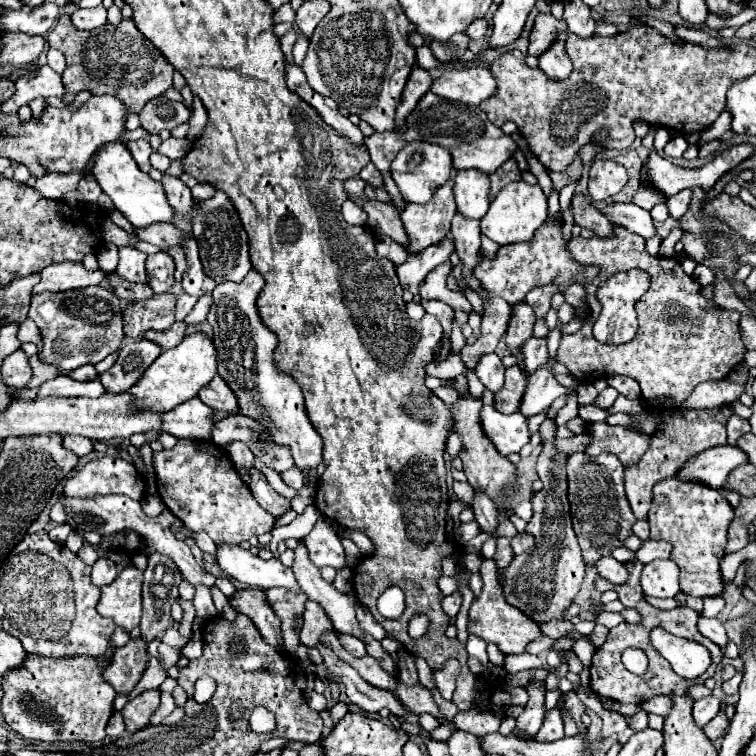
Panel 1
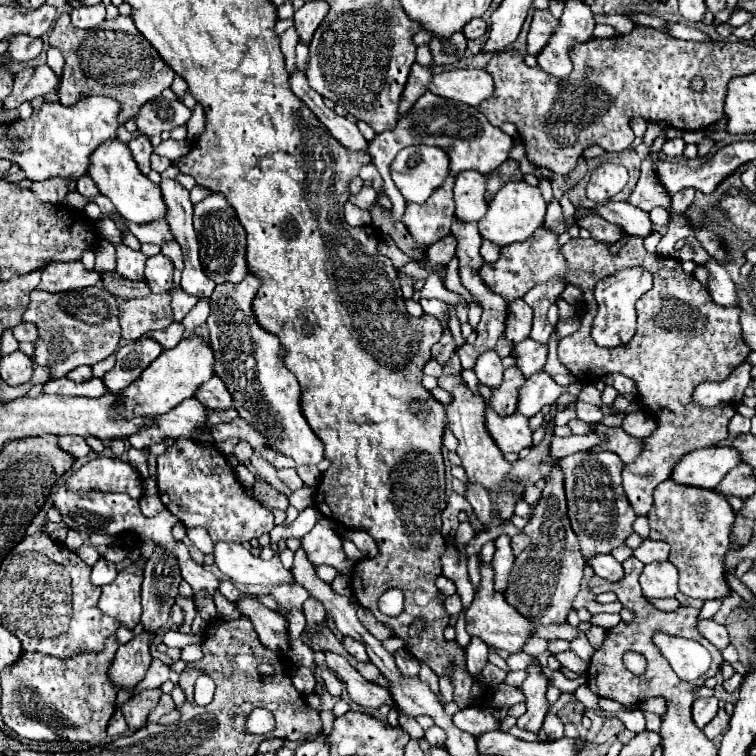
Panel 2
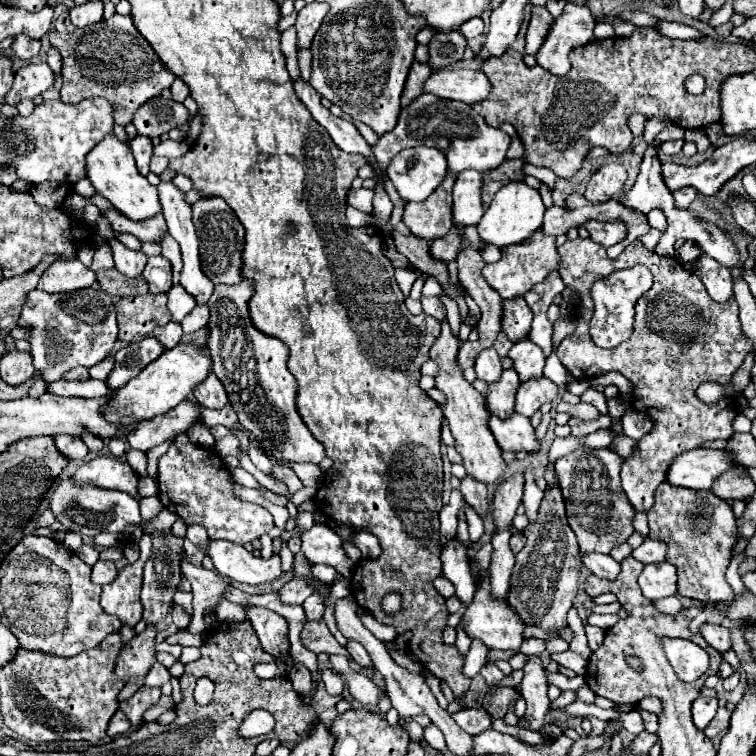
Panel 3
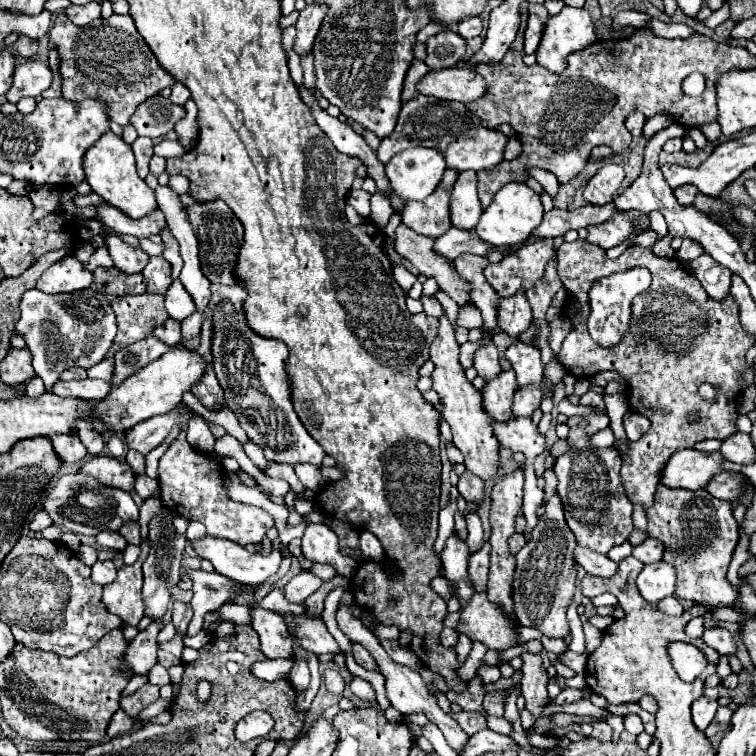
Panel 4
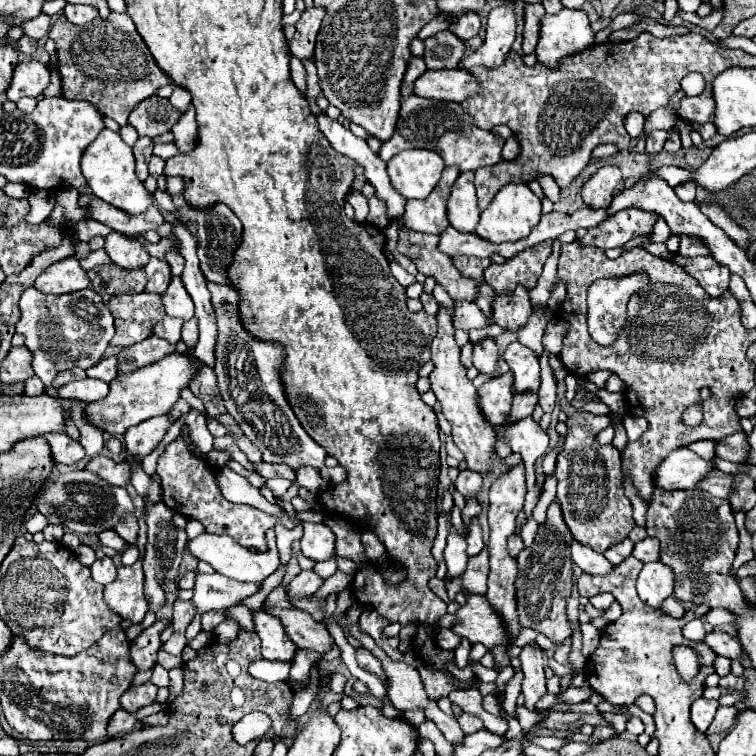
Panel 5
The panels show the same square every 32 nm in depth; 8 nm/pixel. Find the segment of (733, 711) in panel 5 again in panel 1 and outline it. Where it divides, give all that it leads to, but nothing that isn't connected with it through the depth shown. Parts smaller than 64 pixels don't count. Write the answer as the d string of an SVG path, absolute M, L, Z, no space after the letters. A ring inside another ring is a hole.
M720 710L718 716L714 716L714 720L710 720L702 730L710 740L716 740L726 732L726 728L728 728L728 718L726 718L724 710Z

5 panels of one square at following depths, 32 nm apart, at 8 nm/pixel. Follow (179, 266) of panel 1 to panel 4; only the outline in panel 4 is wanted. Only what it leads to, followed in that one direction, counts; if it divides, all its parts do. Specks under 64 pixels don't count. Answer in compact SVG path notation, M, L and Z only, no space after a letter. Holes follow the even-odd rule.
M168 226L160 232L160 236L162 236L164 244L166 244L166 250L164 250L162 256L170 262L170 266L172 266L172 276L178 278L180 268L182 268L182 260L180 260L180 252L178 252L178 248L176 248L176 240L172 240L172 232L168 232Z

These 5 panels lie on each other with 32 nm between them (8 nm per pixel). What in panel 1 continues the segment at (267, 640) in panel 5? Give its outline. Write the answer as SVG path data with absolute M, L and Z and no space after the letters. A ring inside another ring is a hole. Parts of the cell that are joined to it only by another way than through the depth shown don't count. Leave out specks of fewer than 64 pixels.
M240 590L236 592L234 598L230 598L230 604L246 614L258 628L260 636L264 636L264 640L268 640L268 644L272 644L276 650L284 652L284 644L282 644L282 622L280 618L274 614L274 610L266 604L266 594L264 592L254 592L254 590Z

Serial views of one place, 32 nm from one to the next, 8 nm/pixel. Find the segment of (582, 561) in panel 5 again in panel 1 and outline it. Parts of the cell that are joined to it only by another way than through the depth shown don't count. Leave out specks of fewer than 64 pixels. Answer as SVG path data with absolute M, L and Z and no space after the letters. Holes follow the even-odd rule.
M602 556L596 564L596 570L602 578L610 580L612 584L624 584L628 578L628 572L624 568L624 564L620 564L618 560L614 560L612 556Z

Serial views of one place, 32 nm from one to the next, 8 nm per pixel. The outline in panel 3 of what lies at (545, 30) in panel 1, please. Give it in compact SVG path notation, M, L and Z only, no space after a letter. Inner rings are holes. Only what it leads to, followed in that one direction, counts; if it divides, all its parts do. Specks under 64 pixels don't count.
M532 6L532 18L526 32L526 54L534 54L542 46L552 20L554 18L544 6Z

